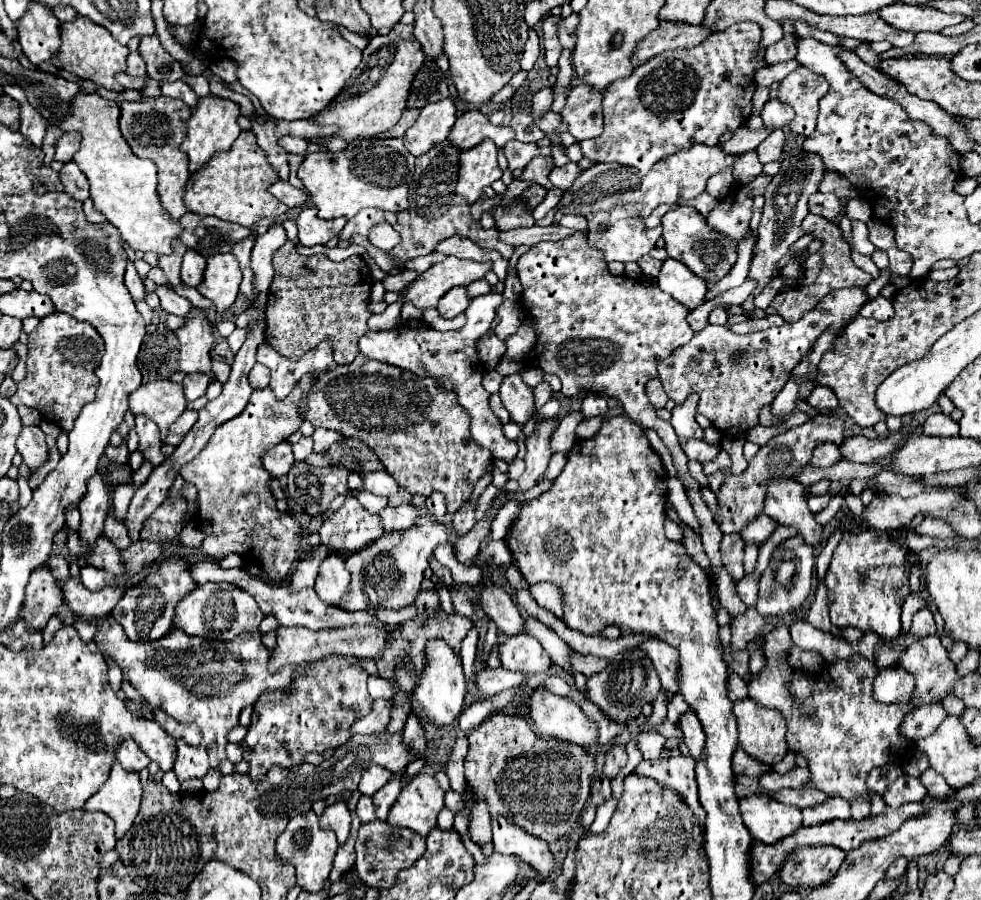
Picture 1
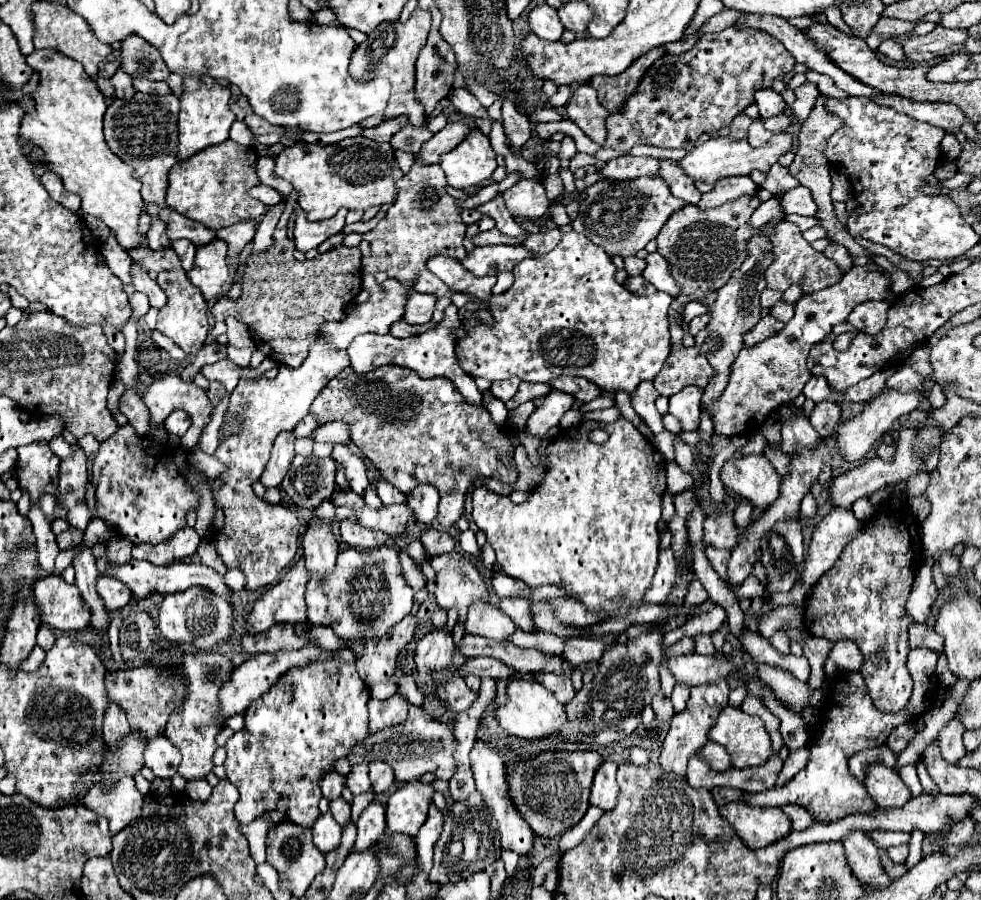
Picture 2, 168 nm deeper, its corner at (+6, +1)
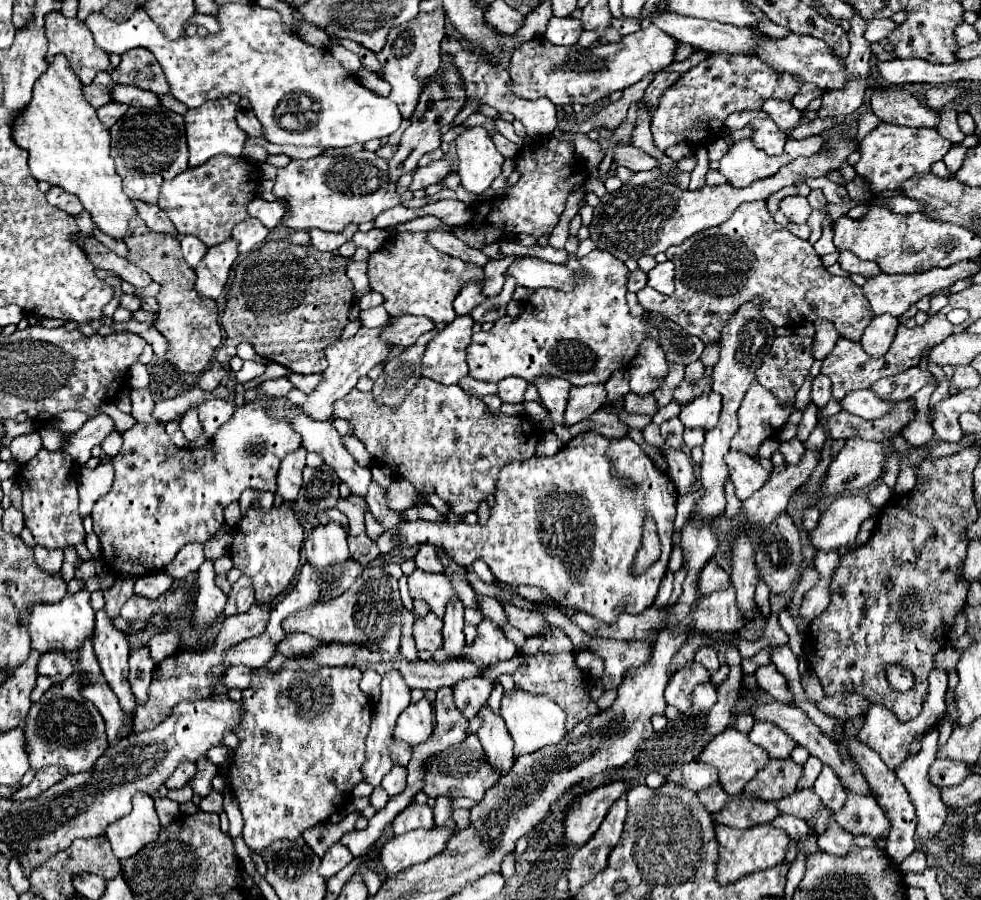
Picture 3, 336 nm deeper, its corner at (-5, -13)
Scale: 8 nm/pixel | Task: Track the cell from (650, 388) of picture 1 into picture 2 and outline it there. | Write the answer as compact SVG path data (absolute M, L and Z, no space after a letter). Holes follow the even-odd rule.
M640 382L638 390L634 390L634 394L630 394L632 398L632 408L636 410L636 414L648 424L648 428L652 430L652 434L660 434L664 430L662 426L662 416L658 414L654 400L658 398L658 390L652 386L652 382Z

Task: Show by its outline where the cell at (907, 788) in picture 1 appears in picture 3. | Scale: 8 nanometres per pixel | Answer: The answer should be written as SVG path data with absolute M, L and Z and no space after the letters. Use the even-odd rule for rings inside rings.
M849 738L849 752L853 752L853 758L857 760L863 776L869 782L869 788L875 794L877 804L881 806L881 810L887 814L887 818L891 820L891 832L887 836L887 854L889 858L899 866L911 852L915 852L915 842L913 842L913 834L915 834L915 826L917 826L917 818L915 818L915 806L909 800L909 794L905 790L905 786L901 784L901 780L897 778L897 774L887 768L883 764L883 760L879 758L879 754L875 750L871 750L869 746L857 742L855 738Z

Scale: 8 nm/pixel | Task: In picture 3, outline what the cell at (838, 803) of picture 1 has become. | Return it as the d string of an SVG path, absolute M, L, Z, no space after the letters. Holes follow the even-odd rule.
M785 814L785 816L777 816L771 824L777 826L777 828L783 828L795 842L805 842L805 840L811 838L809 826L807 826L807 822L801 820L801 818L795 818L795 816Z

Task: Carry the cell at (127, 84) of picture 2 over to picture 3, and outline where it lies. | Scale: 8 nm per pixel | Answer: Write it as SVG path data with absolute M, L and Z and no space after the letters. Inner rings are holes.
M109 102L109 104L105 104L105 106L101 106L97 112L99 112L99 118L101 118L101 122L107 126L107 128L111 128L125 112L129 110L129 106L125 106L125 104L119 104L119 102Z

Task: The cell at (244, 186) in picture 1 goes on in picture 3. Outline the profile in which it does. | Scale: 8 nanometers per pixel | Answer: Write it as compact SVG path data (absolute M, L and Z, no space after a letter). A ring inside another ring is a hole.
M213 156L201 168L187 168L161 188L159 206L167 212L179 234L193 234L205 246L215 246L231 238L233 228L249 218L247 204L257 196L261 178L245 158Z

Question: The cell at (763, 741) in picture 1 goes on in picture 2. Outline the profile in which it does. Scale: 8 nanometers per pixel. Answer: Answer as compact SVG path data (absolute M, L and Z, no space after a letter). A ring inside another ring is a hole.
M722 708L708 732L708 740L718 742L728 750L732 768L760 766L772 756L770 736L764 730L762 720L744 714L740 708Z

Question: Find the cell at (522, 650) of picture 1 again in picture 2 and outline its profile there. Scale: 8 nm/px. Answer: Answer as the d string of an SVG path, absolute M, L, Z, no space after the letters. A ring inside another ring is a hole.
M480 656L480 658L468 658L462 666L460 666L460 676L478 676L478 678L508 678L512 674L516 674L514 668L508 668L506 664L502 664L500 660L496 658L486 658L486 656Z

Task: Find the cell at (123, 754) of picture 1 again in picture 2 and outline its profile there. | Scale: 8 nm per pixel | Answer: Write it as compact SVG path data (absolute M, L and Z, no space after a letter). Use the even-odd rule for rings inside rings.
M108 702L108 708L104 712L104 742L108 746L114 746L118 740L122 740L128 734L130 734L130 726L124 710L118 704Z

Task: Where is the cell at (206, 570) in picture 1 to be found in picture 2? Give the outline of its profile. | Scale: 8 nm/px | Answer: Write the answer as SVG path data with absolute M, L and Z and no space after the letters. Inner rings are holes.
M132 560L128 564L122 564L122 566L110 566L106 568L106 576L112 576L112 578L118 578L120 582L124 582L126 586L130 586L130 590L134 592L134 596L138 600L142 598L148 598L152 594L160 594L160 596L166 596L166 594L174 594L174 592L184 592L186 588L190 586L202 586L202 588L208 588L212 590L214 594L230 600L232 598L232 590L224 584L224 578L220 574L216 574L212 568L204 566L204 564L196 564L196 562L180 562L180 564L172 564L172 566L156 566L156 564L150 564L150 562L140 562L140 560Z

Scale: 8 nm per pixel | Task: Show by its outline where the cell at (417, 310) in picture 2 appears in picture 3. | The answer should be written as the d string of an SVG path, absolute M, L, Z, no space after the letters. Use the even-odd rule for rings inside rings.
M401 316L401 318L395 318L393 324L383 332L383 338L391 346L397 346L397 344L411 346L417 342L419 336L423 336L433 328L435 328L435 322L429 320L427 316Z

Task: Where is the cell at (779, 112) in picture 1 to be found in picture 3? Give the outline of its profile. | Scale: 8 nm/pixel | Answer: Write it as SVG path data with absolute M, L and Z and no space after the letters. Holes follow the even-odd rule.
M767 100L763 110L769 114L769 118L783 130L789 132L793 126L799 124L801 112L797 108L793 108L791 102L781 102L781 100Z

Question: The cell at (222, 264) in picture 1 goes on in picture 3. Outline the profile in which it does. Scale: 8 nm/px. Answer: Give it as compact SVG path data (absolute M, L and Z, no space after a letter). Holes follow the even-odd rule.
M233 238L225 240L225 244L211 246L195 270L197 294L203 298L219 300L229 280L229 272L235 258L237 258L237 242Z

